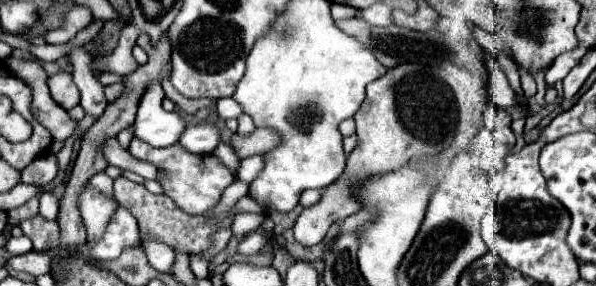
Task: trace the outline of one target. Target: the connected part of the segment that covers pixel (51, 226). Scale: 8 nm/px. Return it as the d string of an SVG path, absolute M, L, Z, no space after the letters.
M33 216L29 220L23 220L21 224L23 234L33 242L33 250L53 250L59 246L59 224Z

